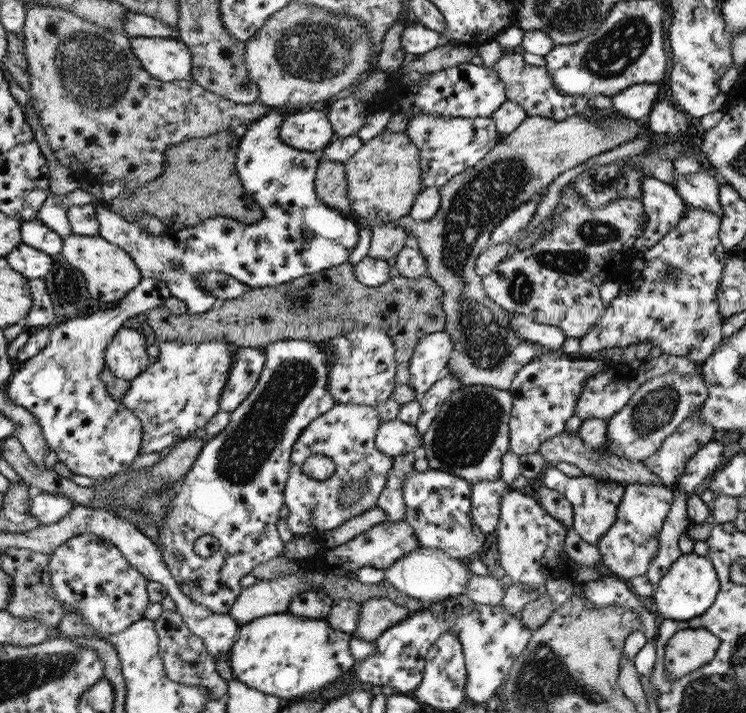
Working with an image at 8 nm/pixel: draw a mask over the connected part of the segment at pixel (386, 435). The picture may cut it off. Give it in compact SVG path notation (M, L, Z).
M397 418L382 421L375 439L376 449L392 458L398 455L422 454L422 435L417 428Z

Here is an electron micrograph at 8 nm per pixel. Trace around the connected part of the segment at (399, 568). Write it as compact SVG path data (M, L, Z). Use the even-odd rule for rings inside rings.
M418 546L385 571L385 580L403 596L412 596L425 604L430 604L462 594L472 574L468 567L467 561L449 558L440 548Z

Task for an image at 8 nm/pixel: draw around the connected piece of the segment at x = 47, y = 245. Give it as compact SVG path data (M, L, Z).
M38 219L22 222L21 238L27 245L36 247L50 256L61 252L63 238Z

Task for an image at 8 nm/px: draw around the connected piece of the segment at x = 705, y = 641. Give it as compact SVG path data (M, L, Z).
M687 628L672 635L665 646L664 669L668 679L678 679L708 664L720 639L706 629Z

